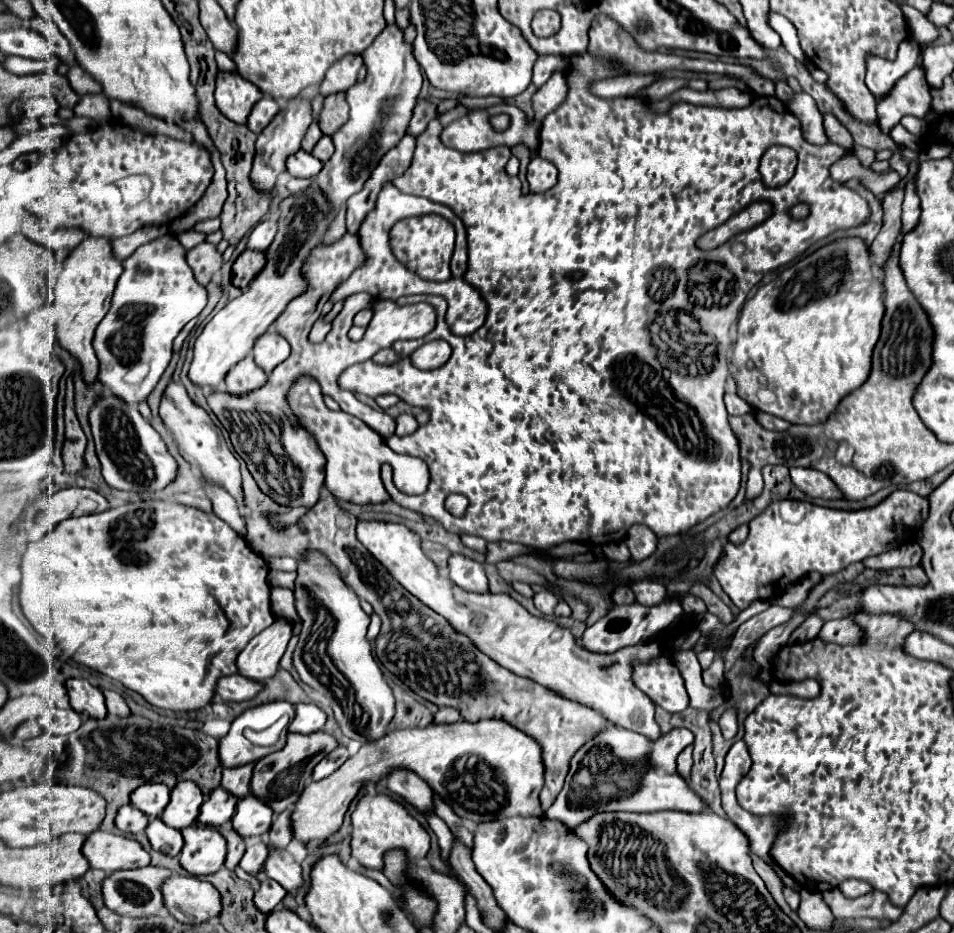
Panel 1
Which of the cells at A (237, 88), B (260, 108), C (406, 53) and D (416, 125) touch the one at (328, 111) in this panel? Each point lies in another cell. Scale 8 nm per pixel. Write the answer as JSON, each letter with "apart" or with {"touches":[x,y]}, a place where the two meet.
{"A":"apart","B":"apart","C":{"touches":[348,115]},"D":"apart"}

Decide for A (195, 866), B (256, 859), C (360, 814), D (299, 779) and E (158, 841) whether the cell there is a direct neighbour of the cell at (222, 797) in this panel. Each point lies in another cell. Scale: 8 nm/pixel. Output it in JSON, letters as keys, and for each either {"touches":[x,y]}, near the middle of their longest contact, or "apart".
{"A":{"touches":[205,825]},"B":"apart","C":"apart","D":"apart","E":"apart"}

